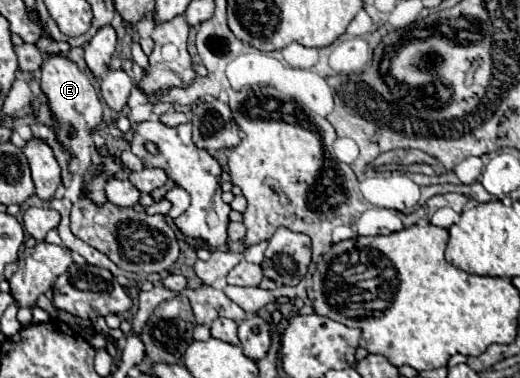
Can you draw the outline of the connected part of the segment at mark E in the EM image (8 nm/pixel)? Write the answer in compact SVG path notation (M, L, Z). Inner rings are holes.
M46 55L42 63L42 91L46 93L50 109L56 117L54 129L58 131L58 141L70 153L70 173L82 175L82 185L88 191L88 199L94 203L106 203L104 185L112 175L116 175L118 163L112 157L102 157L92 145L92 129L102 121L102 105L90 77L82 73L74 61L60 55ZM98 163L104 163L104 173L94 177Z

